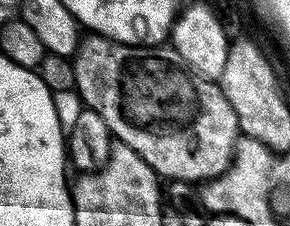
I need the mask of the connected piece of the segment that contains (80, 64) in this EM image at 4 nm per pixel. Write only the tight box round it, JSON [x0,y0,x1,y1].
[74,34,241,182]

